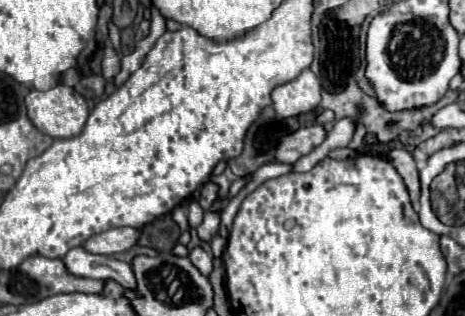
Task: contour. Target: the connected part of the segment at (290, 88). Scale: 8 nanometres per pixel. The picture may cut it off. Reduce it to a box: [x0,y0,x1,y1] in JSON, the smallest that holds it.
[271,69,321,117]

